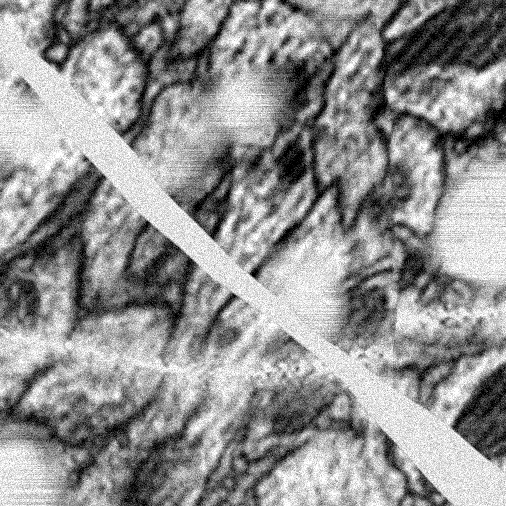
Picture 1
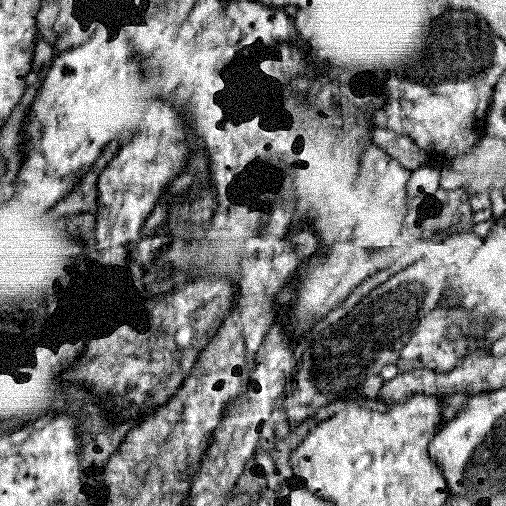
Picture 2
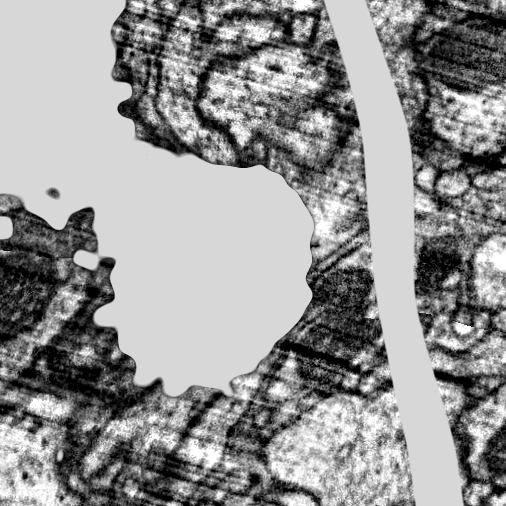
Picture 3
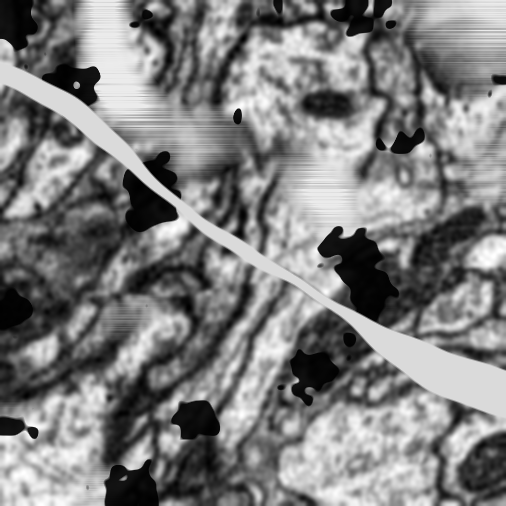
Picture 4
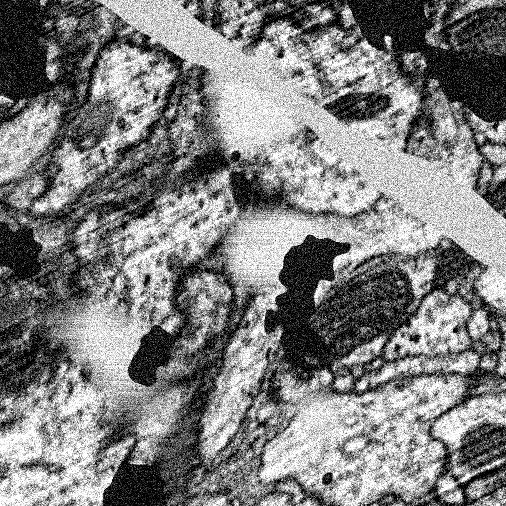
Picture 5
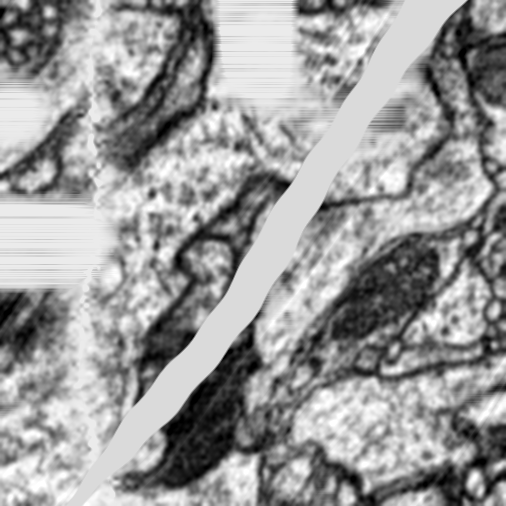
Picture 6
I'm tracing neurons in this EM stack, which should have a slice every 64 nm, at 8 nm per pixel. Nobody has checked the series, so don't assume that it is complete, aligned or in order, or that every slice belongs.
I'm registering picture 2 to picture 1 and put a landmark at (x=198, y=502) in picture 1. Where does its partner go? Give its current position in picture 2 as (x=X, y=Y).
(x=233, y=477)

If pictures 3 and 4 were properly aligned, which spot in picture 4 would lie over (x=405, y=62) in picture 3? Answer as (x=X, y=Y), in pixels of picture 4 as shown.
(x=390, y=59)

